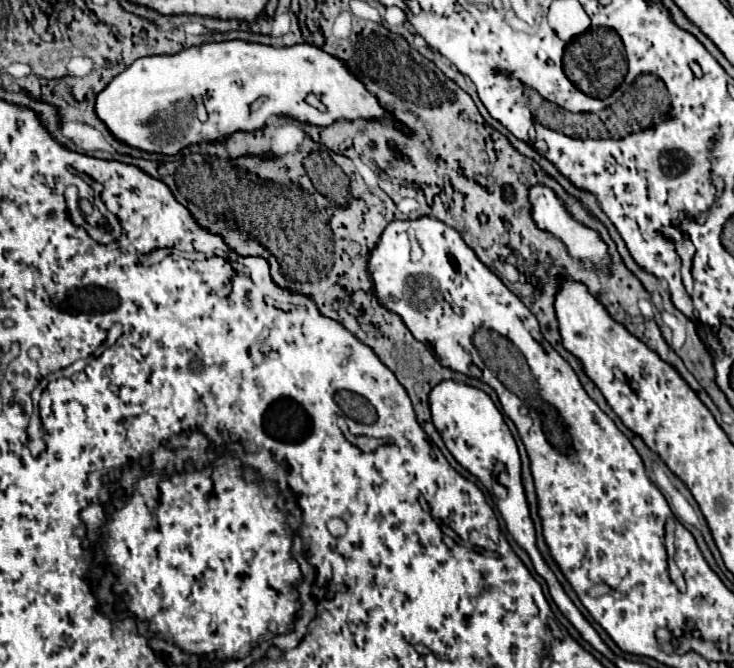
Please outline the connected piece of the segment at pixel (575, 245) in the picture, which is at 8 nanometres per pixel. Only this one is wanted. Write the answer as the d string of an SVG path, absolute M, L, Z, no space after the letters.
M541 183L529 187L529 203L531 203L531 219L535 221L535 225L537 225L539 229L547 231L547 233L553 233L557 239L561 239L563 245L567 247L567 253L569 253L573 259L583 261L585 265L591 263L595 269L603 269L603 267L609 269L609 267L611 267L607 243L601 239L601 235L599 235L595 229L591 229L591 227L579 223L579 221L565 209L563 201L555 195L553 189L549 189L549 187L541 185Z

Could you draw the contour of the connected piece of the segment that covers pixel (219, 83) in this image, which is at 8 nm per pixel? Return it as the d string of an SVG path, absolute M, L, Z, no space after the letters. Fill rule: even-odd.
M221 41L221 43L203 43L203 45L197 45L197 47L189 47L189 49L183 49L179 53L173 53L173 55L151 55L151 57L139 57L131 67L127 67L123 73L119 73L109 85L107 89L103 89L99 95L97 95L97 105L95 105L95 111L99 115L99 119L109 127L109 131L123 143L131 145L131 147L137 147L137 149L143 149L143 151L149 151L149 153L165 153L165 155L176 155L183 147L191 145L191 143L203 143L205 135L213 135L213 131L221 131L221 135L225 135L225 131L233 133L233 131L257 131L261 129L267 119L271 115L291 115L295 117L297 121L305 121L305 123L313 123L313 125L329 125L333 123L333 119L381 119L385 123L393 123L397 129L405 131L405 125L399 123L393 115L389 115L387 111L381 111L381 105L377 103L377 97L375 95L369 95L369 91L365 91L365 87L361 87L361 81L359 79L353 79L353 75L349 75L349 71L345 71L345 63L341 63L339 59L333 59L329 53L313 47L313 45L293 45L293 47L273 47L273 45L259 45L259 43L247 43L247 41ZM307 95L315 95L323 105L325 105L325 111L317 111L315 107L307 105L305 103L305 97ZM197 99L203 99L203 105L207 109L207 121L199 121L197 117Z

